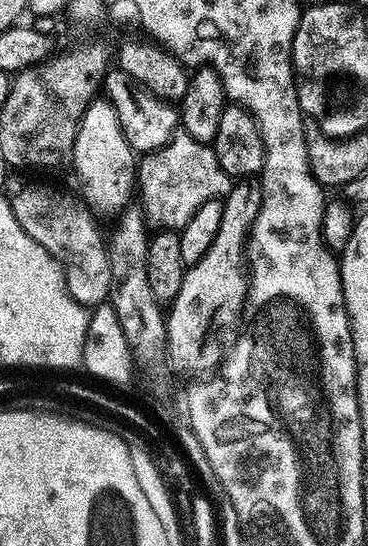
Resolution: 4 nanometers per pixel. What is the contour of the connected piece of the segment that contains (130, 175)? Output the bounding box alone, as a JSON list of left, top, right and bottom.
[70,96,138,215]

